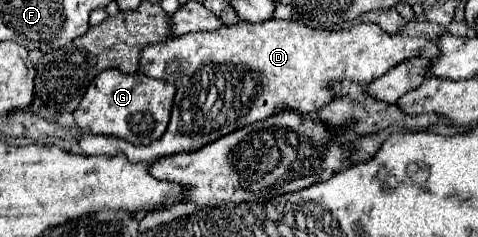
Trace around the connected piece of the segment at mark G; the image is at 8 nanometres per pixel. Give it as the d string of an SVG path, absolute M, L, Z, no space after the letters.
M104 70L86 90L80 106L74 110L74 118L78 128L88 134L118 136L136 146L150 144L158 140L168 126L174 96L176 86L164 80L156 80L140 72L130 76L120 70Z

